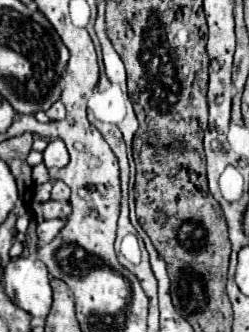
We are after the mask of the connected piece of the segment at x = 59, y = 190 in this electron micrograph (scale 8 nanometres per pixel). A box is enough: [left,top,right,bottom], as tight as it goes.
[52,181,70,201]

